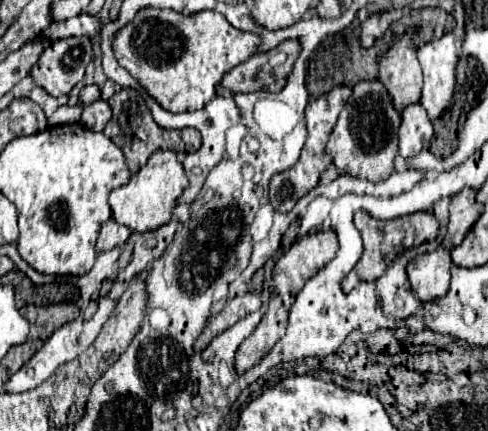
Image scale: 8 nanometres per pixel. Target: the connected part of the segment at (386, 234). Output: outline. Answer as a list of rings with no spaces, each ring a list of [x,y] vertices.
[[[360,210],[354,214],[354,224],[364,238],[364,254],[358,260],[358,264],[352,268],[352,272],[344,278],[342,282],[344,292],[350,292],[358,282],[374,282],[386,272],[386,268],[396,260],[400,252],[408,248],[416,248],[438,236],[438,220],[428,212],[416,212],[416,214],[396,218],[396,220],[376,220],[368,212]]]

